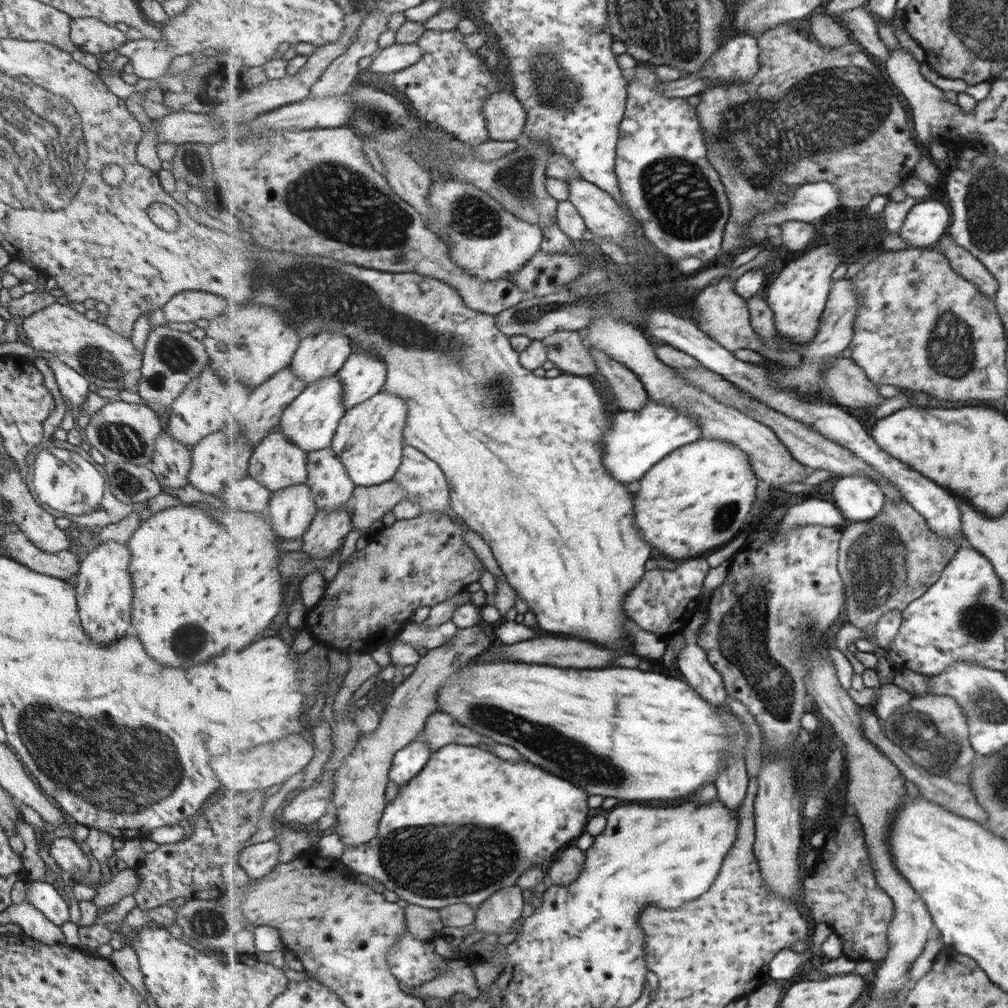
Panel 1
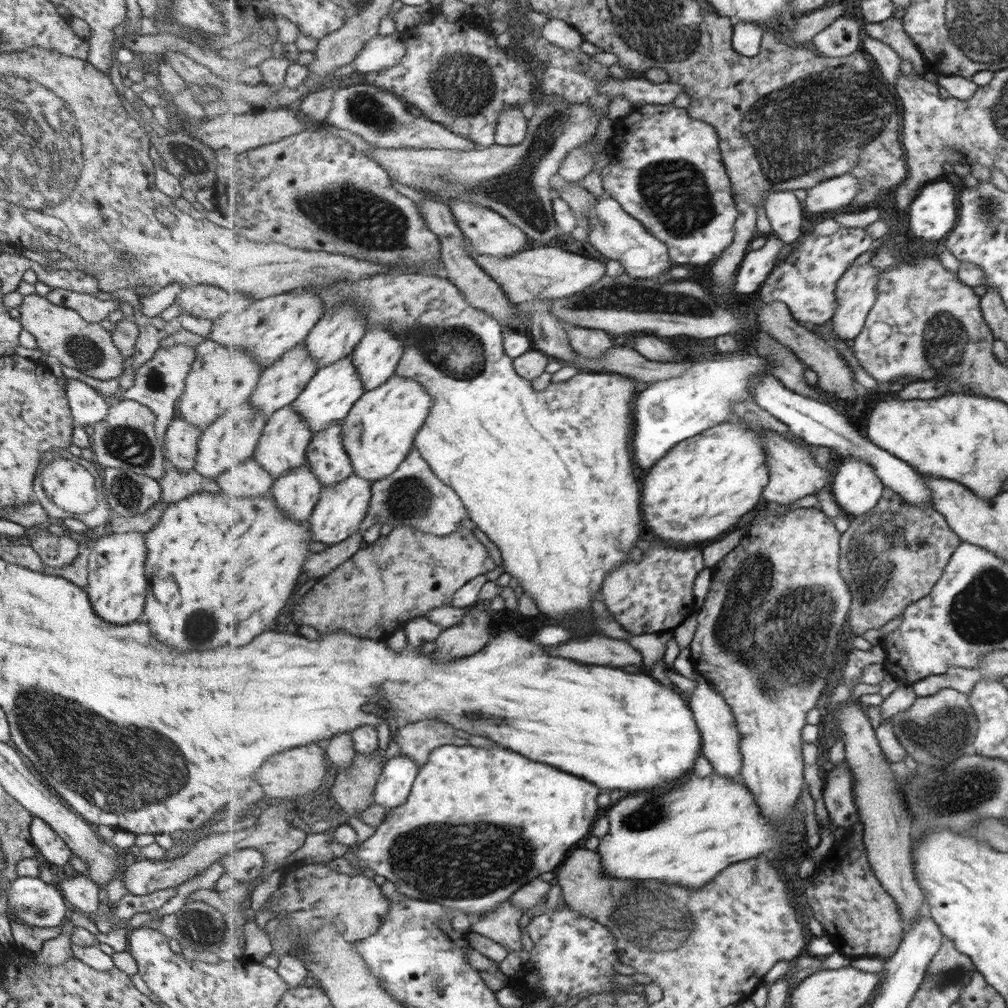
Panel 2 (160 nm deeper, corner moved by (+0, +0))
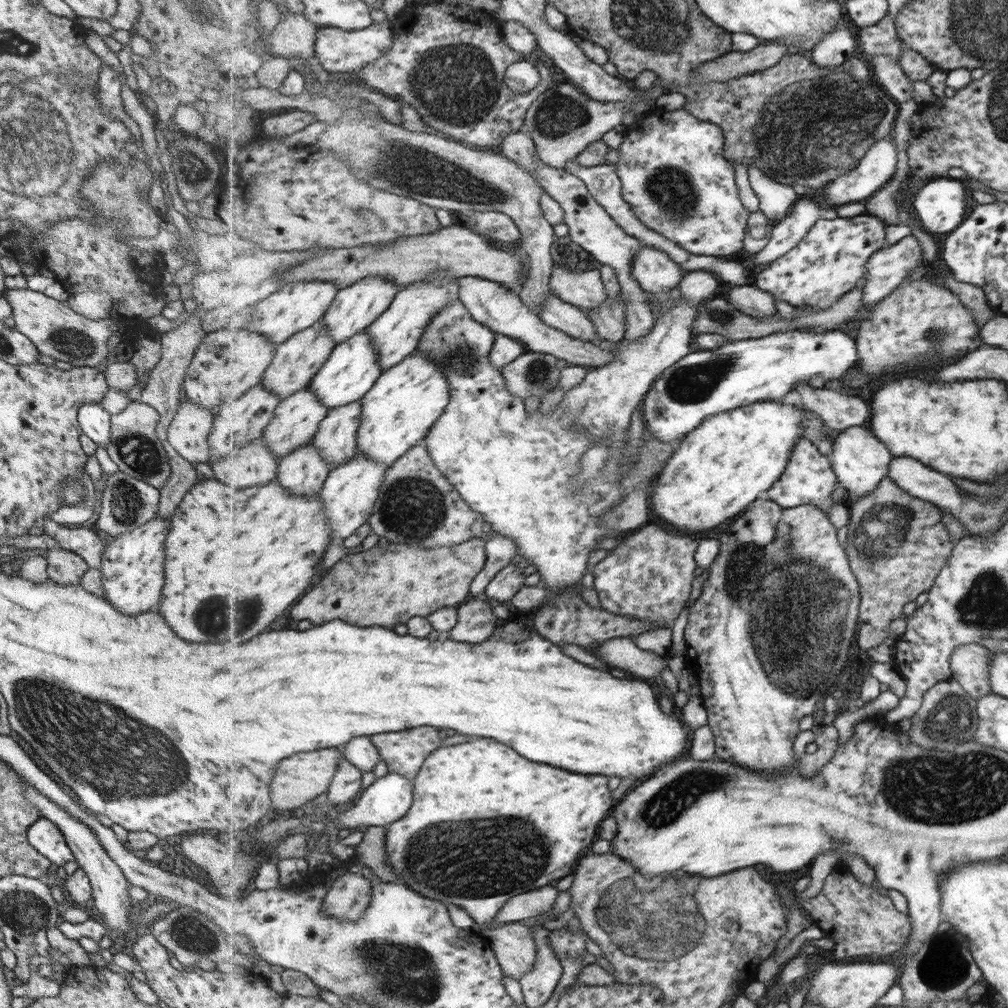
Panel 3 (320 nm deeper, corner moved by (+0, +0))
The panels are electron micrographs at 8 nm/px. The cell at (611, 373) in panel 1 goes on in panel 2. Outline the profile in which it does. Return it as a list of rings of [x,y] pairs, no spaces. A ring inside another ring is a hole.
[[[563,322],[568,331],[571,346],[577,353],[592,359],[602,357],[611,347],[611,334],[604,330],[583,328],[571,323]]]

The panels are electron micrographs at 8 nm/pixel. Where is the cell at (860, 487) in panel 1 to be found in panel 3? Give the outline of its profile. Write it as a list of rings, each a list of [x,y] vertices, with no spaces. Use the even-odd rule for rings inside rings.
[[[868,425],[852,427],[841,431],[833,442],[831,453],[828,455],[832,467],[838,476],[840,486],[849,492],[852,503],[870,495],[890,474],[890,464],[893,458],[890,448],[879,437],[873,434]]]

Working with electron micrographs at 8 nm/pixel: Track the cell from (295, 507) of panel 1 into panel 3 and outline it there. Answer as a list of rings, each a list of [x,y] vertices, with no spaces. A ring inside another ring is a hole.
[[[312,441],[282,456],[278,480],[297,495],[315,496],[321,494],[330,471],[330,464]]]

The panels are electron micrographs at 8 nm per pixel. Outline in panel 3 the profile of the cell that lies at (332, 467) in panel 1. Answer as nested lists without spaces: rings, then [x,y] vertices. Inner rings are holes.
[[[355,401],[331,409],[322,420],[322,426],[313,442],[330,464],[330,470],[351,460],[358,453],[357,437],[363,409],[362,402]]]

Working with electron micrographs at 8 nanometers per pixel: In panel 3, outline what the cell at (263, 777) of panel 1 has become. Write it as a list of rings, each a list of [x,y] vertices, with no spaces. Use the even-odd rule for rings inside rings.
[[[335,747],[322,749],[321,751],[299,752],[290,756],[290,758],[282,760],[279,769],[275,771],[273,783],[271,783],[274,809],[307,808],[313,799],[323,800],[343,759],[344,751]]]

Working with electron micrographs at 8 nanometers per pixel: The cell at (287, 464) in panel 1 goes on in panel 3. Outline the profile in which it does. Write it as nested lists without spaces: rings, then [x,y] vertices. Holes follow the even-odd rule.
[[[310,384],[309,387],[298,390],[278,404],[274,418],[271,419],[267,430],[264,432],[265,444],[281,460],[282,456],[314,441],[314,437],[322,426],[322,420],[326,418],[329,412],[330,408],[319,398]]]

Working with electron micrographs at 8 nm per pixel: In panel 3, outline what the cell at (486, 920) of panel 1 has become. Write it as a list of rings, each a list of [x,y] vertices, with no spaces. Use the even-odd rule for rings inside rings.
[[[519,922],[489,924],[489,929],[480,935],[489,946],[494,948],[499,964],[506,976],[520,982],[533,970],[538,953],[538,944],[531,930]]]

